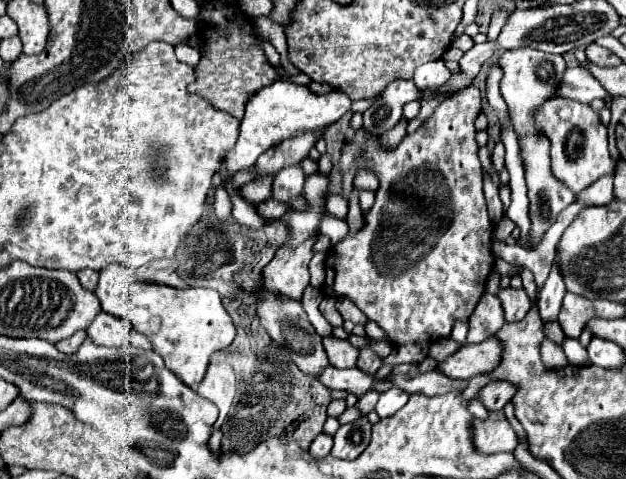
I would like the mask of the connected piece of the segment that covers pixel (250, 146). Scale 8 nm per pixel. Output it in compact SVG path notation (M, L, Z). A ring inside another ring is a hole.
M277 79L273 85L263 87L259 93L255 93L247 107L245 115L241 119L239 127L239 139L233 147L233 151L227 151L223 155L223 167L225 167L225 183L223 187L227 189L231 203L233 205L233 219L241 225L247 225L251 229L261 229L267 221L257 215L255 205L243 201L237 195L237 189L231 185L231 177L241 171L249 169L255 165L261 153L271 149L273 145L279 145L279 141L285 141L287 137L293 137L299 129L317 129L317 127L327 127L335 121L339 121L347 111L349 111L351 99L345 97L345 93L327 93L327 95L315 95L311 93L305 85L295 85L289 79Z

